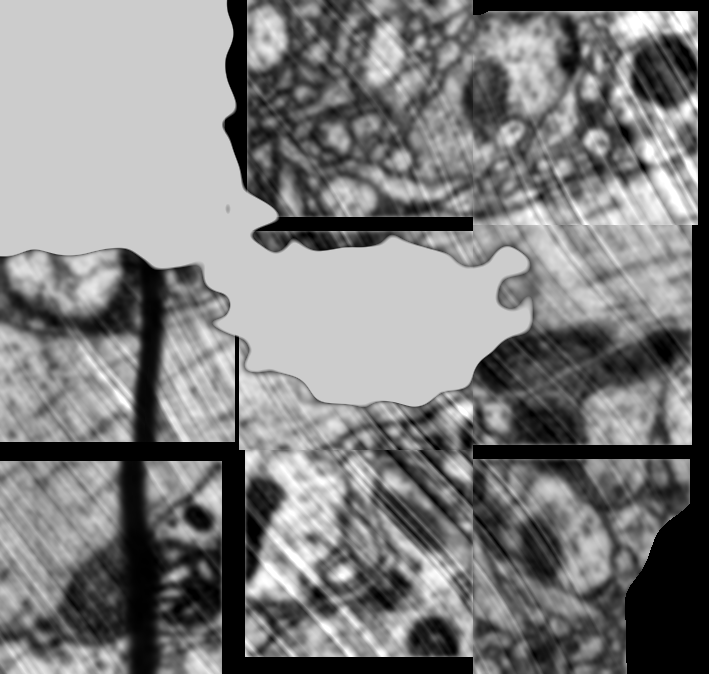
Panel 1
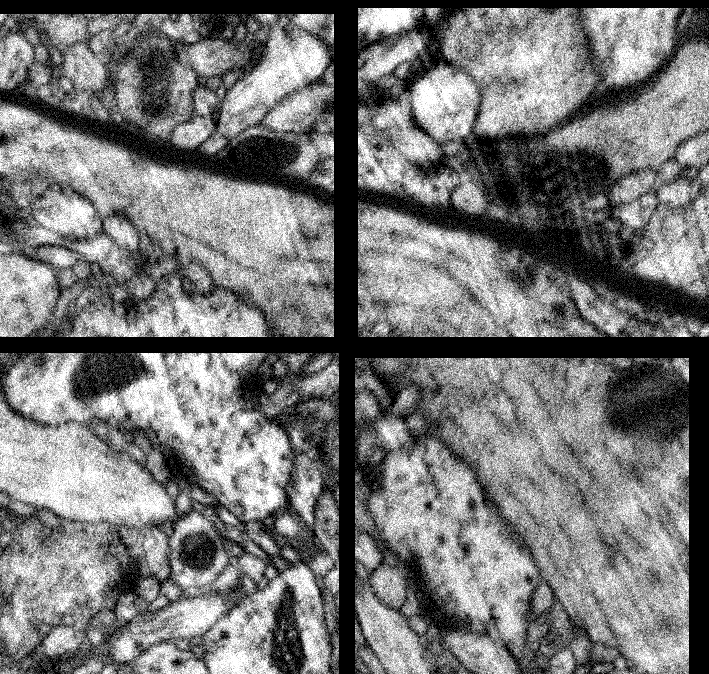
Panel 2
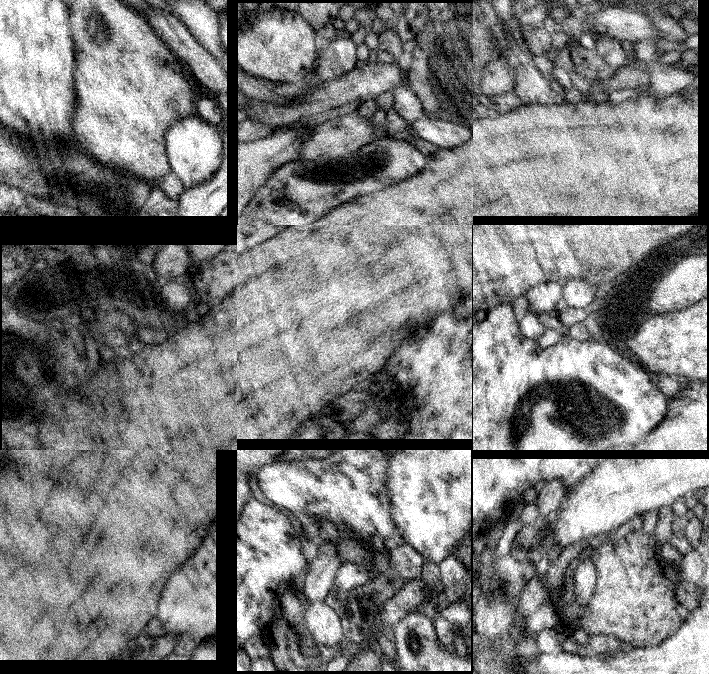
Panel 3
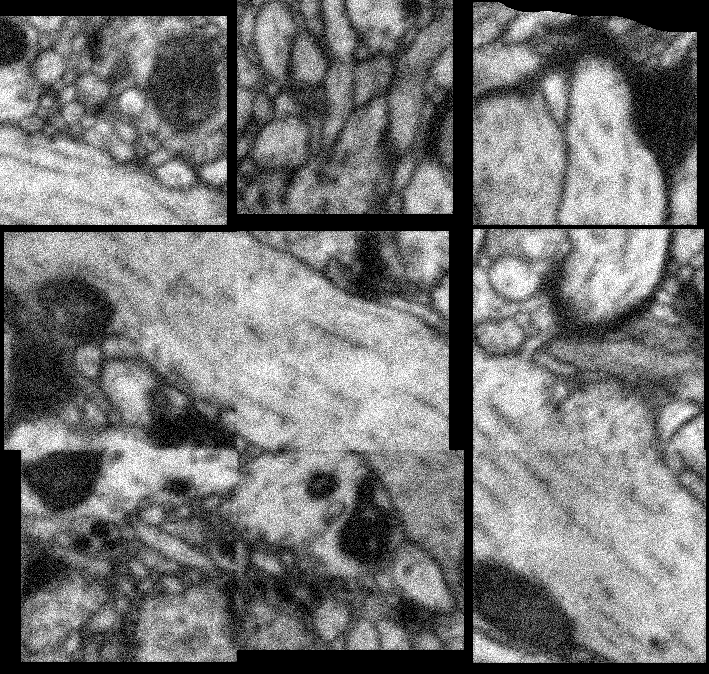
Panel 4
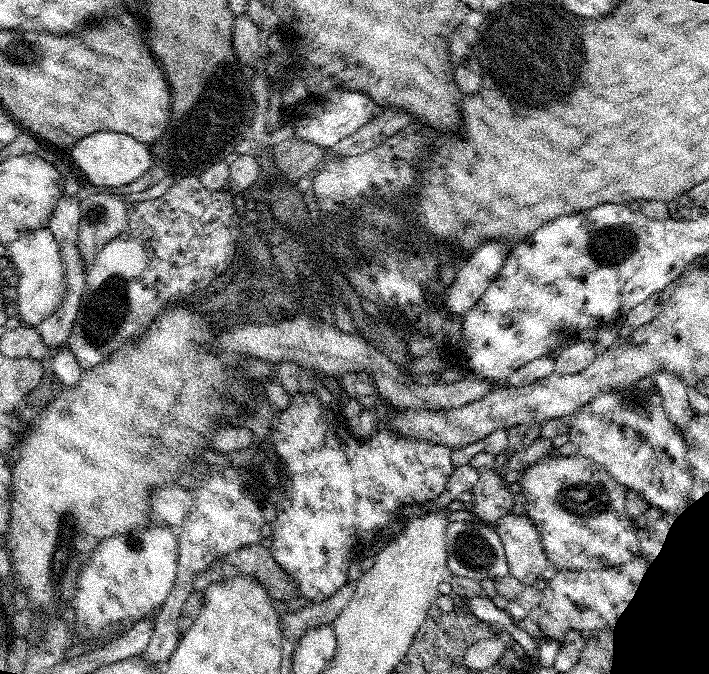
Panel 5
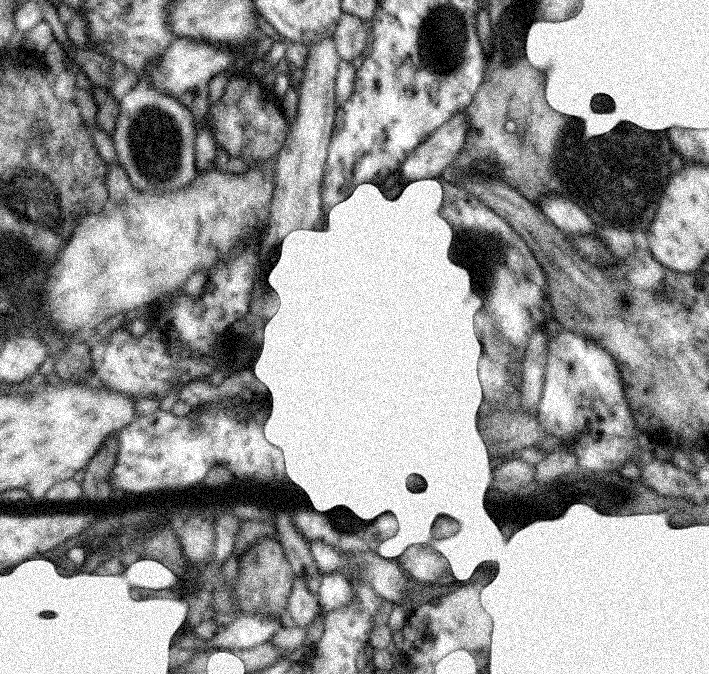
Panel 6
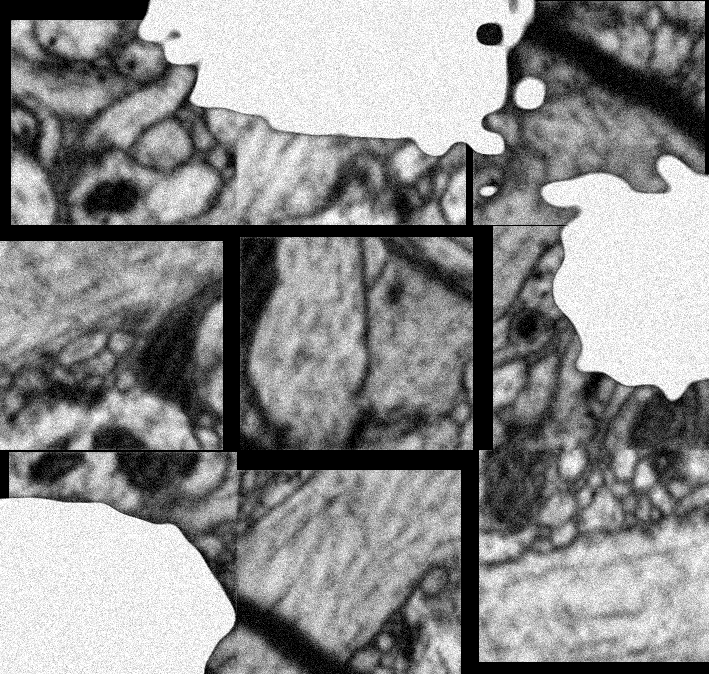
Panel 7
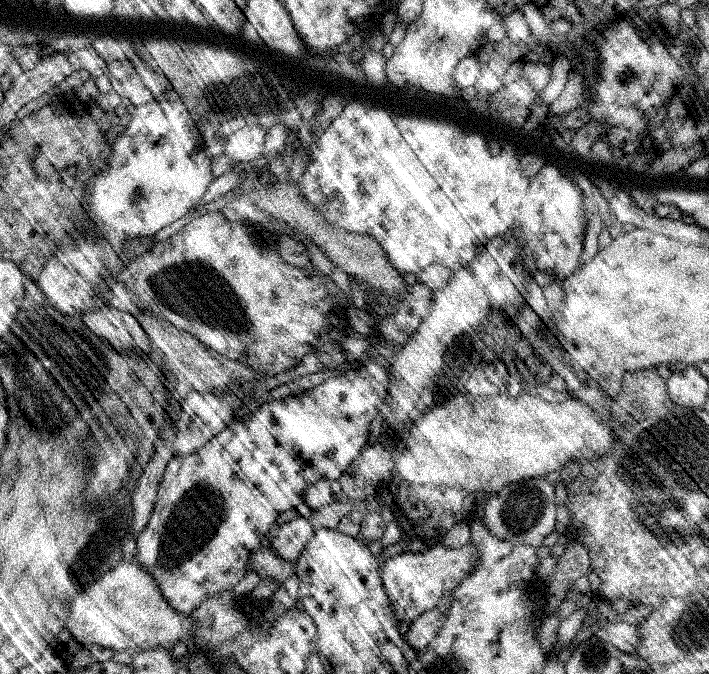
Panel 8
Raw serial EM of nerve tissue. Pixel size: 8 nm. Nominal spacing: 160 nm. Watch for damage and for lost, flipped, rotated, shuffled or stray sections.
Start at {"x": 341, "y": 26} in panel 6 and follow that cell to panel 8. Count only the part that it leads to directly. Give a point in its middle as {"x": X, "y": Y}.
{"x": 288, "y": 540}

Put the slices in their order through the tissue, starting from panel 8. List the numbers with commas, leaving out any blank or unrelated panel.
8, 6, 5, 2, 3, 7, 4, 1

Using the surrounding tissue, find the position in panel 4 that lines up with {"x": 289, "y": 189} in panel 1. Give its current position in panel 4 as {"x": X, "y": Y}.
{"x": 328, "y": 152}

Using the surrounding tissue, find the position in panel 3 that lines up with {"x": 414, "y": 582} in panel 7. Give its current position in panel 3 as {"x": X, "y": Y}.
{"x": 434, "y": 327}

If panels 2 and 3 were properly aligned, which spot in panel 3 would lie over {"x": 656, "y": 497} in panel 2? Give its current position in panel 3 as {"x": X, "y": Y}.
{"x": 11, "y": 576}

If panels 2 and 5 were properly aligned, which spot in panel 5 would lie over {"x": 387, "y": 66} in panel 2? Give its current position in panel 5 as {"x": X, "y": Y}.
{"x": 71, "y": 198}

